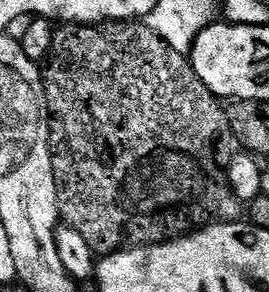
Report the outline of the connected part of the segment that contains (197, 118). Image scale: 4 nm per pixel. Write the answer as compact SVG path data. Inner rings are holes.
M103 22L93 26L71 23L54 33L54 45L41 69L42 85L46 91L46 107L50 113L50 157L58 183L58 210L61 219L88 242L95 254L121 252L122 249L143 244L164 244L188 236L210 224L233 224L243 215L244 208L230 189L229 167L236 155L232 126L221 107L214 108L216 97L203 86L194 68L181 52L177 52L153 32L144 22ZM190 95L190 104L178 104L182 96Z

